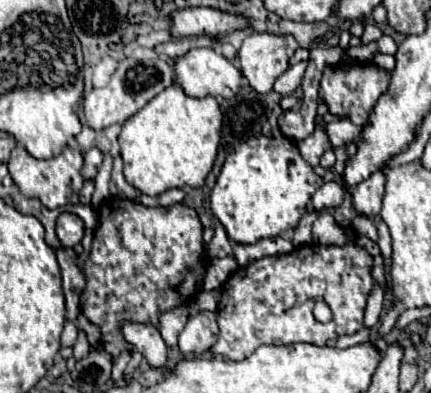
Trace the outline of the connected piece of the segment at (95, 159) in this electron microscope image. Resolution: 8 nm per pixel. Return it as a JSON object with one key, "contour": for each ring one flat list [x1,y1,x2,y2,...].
{"contour":[[88,149,86,153,84,153,84,167,82,167,82,175,84,175,84,179,94,179,94,175,96,175,96,171,100,169,100,165,102,165,102,159,104,159,104,153,100,151,100,149]]}

